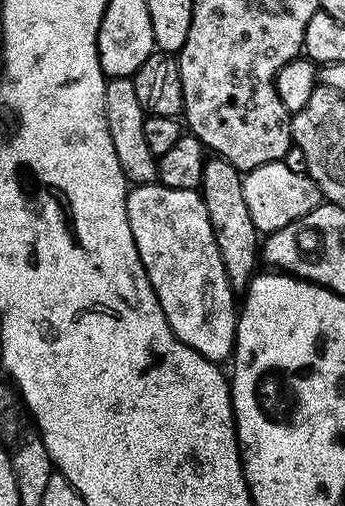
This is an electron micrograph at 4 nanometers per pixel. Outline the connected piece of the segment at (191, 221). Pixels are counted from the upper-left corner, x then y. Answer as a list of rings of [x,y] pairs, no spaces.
[[[155,181],[136,184],[129,189],[126,200],[126,220],[130,224],[130,232],[134,232],[134,244],[138,248],[138,256],[142,260],[142,268],[146,268],[146,276],[158,296],[158,304],[162,304],[162,312],[178,340],[194,352],[198,352],[202,357],[208,358],[217,364],[223,363],[223,358],[227,359],[233,353],[236,345],[236,319],[238,317],[238,298],[232,293],[230,282],[226,280],[226,268],[222,268],[222,256],[218,256],[218,244],[214,244],[214,228],[210,228],[210,216],[206,216],[206,204],[202,200],[199,190],[183,190],[182,188],[166,188]]]

